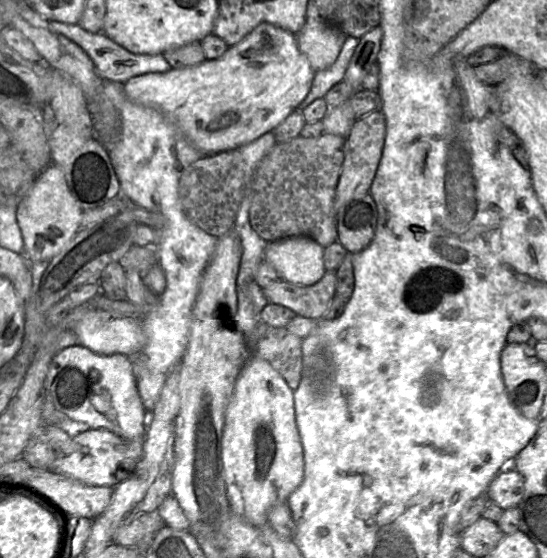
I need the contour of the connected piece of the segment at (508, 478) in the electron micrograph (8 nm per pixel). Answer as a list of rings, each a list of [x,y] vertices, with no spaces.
[[[506,468],[492,479],[485,493],[502,510],[506,510],[517,507],[523,491],[522,476],[514,468]]]

